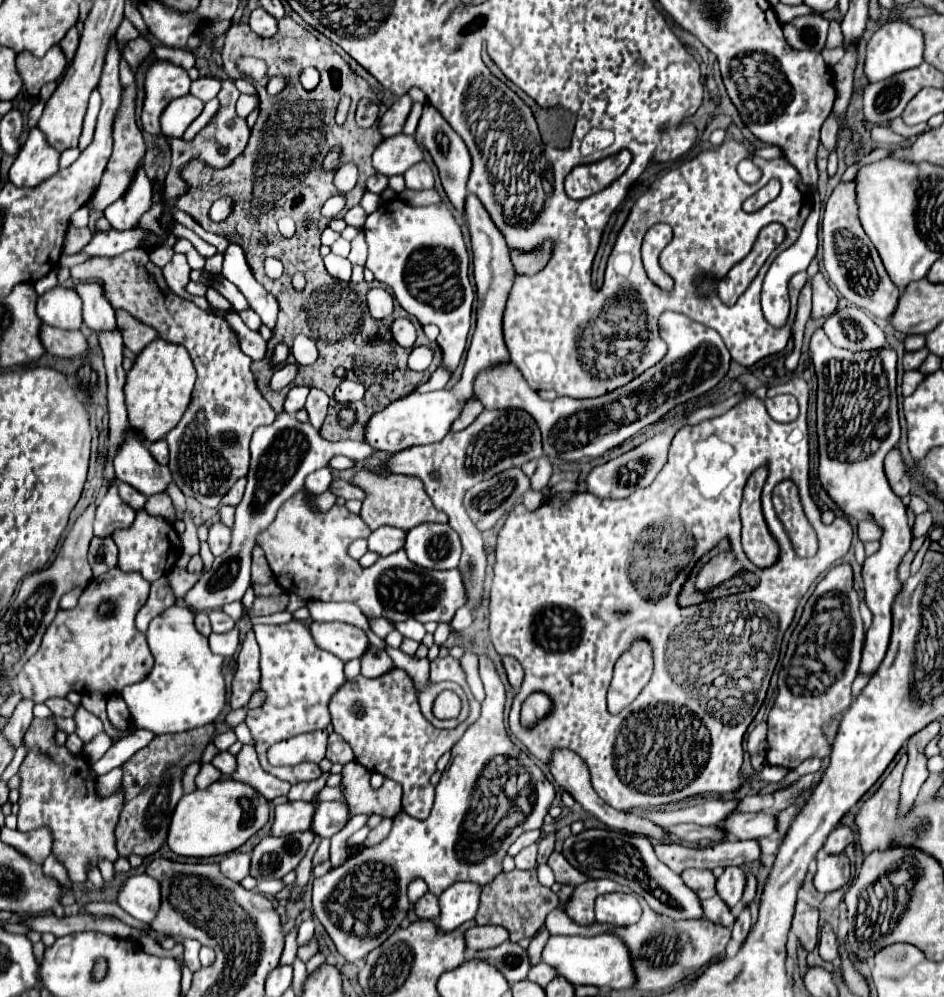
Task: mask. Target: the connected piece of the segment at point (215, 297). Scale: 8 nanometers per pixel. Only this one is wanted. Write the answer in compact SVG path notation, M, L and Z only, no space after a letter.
M209 290L205 298L207 298L207 302L209 302L211 314L217 314L219 310L227 310L227 308L231 308L229 300L225 300L225 298L223 298L219 292L215 292L215 290Z

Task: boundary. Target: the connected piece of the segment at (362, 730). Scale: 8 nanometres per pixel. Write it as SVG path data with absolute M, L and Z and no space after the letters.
M451 656L435 658L431 662L431 678L435 678L435 682L441 680L457 682L465 690L465 694L469 694L471 716L453 730L439 730L425 720L425 716L419 710L415 686L411 678L399 668L373 680L361 674L353 680L345 680L329 702L331 724L335 732L341 734L351 744L355 760L369 772L379 772L389 780L397 780L403 786L403 810L419 820L427 818L433 806L435 788L431 786L429 780L435 772L437 760L453 748L453 744L465 734L467 726L475 722L481 714L481 704L471 694L465 682L465 674L459 666L459 660Z

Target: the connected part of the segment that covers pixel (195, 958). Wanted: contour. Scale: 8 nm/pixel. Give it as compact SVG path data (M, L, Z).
M173 936L173 940L177 944L183 944L185 952L183 952L183 958L185 958L185 964L191 972L197 972L201 968L201 962L199 962L199 948L201 944L195 942L195 940L189 940L189 938L179 938L179 936Z

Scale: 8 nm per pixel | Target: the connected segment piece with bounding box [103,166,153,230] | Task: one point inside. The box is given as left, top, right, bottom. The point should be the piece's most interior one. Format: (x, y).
(123, 215)

